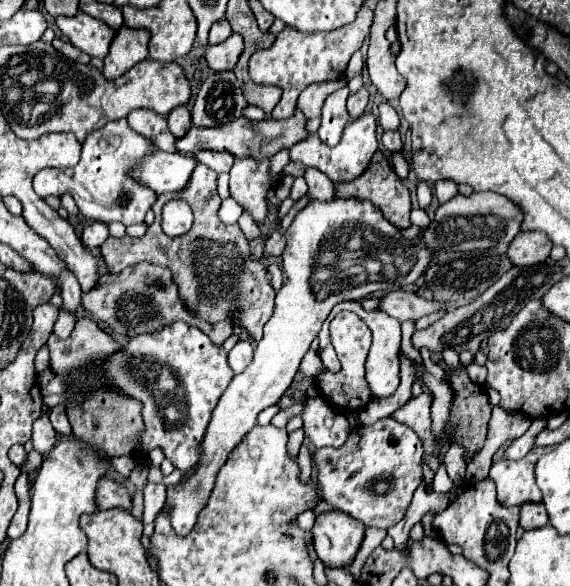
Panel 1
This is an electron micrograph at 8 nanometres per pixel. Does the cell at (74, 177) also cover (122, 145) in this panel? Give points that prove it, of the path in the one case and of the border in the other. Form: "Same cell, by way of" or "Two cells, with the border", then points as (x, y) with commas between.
Same cell, by way of (97, 176), (108, 169)

